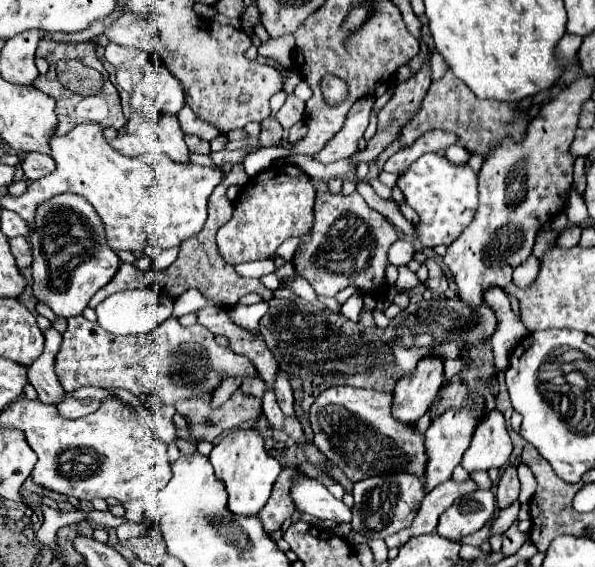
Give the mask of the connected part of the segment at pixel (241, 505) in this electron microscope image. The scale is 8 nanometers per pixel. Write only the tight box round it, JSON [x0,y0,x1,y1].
[209,430,281,516]

